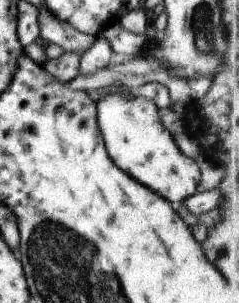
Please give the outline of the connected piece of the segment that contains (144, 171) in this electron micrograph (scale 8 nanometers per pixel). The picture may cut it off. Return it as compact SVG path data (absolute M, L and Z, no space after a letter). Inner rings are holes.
M124 88L124 92L109 93L96 103L96 118L106 150L118 168L144 186L154 188L166 200L183 202L197 191L201 172L195 159L181 151L170 131L162 125L158 108L151 97L130 98Z

